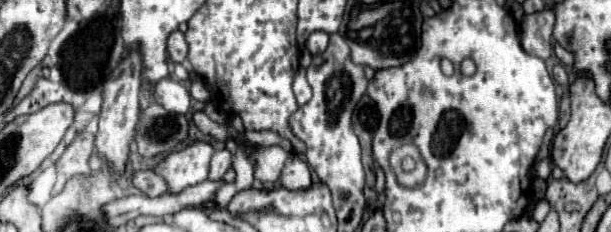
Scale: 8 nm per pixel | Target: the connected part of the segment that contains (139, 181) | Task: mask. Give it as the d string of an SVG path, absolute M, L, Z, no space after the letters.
M136 170L132 174L132 184L150 198L156 198L156 196L162 196L168 192L166 182L152 170Z

